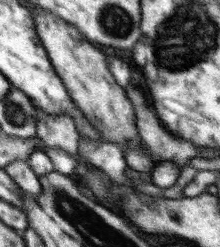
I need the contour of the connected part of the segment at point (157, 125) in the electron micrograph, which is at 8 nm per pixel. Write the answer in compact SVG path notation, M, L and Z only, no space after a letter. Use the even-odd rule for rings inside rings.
M130 89L130 99L134 99L134 107L138 107L138 131L142 131L142 139L154 147L158 161L174 160L186 165L193 157L200 155L191 141L170 136L172 134L162 126L152 109L148 109L146 98L139 90Z

